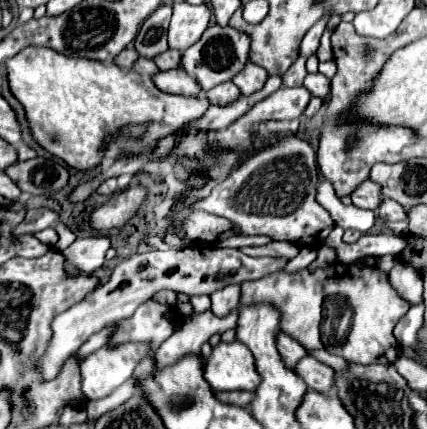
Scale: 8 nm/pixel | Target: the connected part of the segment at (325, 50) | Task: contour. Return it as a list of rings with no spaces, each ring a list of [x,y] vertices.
[[[326,28],[320,39],[320,44],[316,51],[316,56],[319,62],[325,62],[333,58],[333,52],[330,41],[332,33],[333,30],[330,30],[330,28]]]

